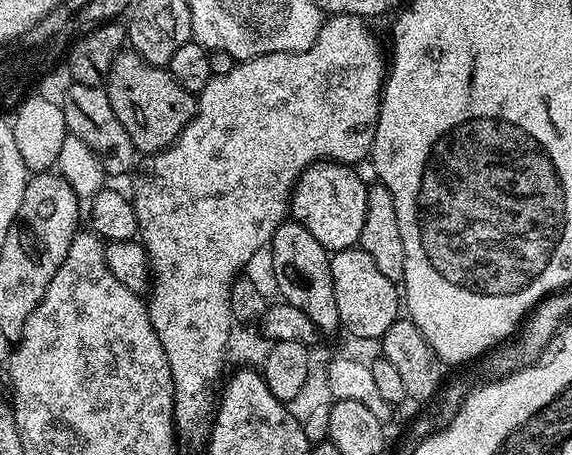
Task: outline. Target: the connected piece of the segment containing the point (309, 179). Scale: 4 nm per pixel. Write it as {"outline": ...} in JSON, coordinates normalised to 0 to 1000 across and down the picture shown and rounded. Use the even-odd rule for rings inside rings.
{"outline":[[[545,356],[523,387],[505,440],[510,486],[530,492],[577,554],[619,547],[631,527],[645,409],[617,374],[615,363],[600,356]]]}

